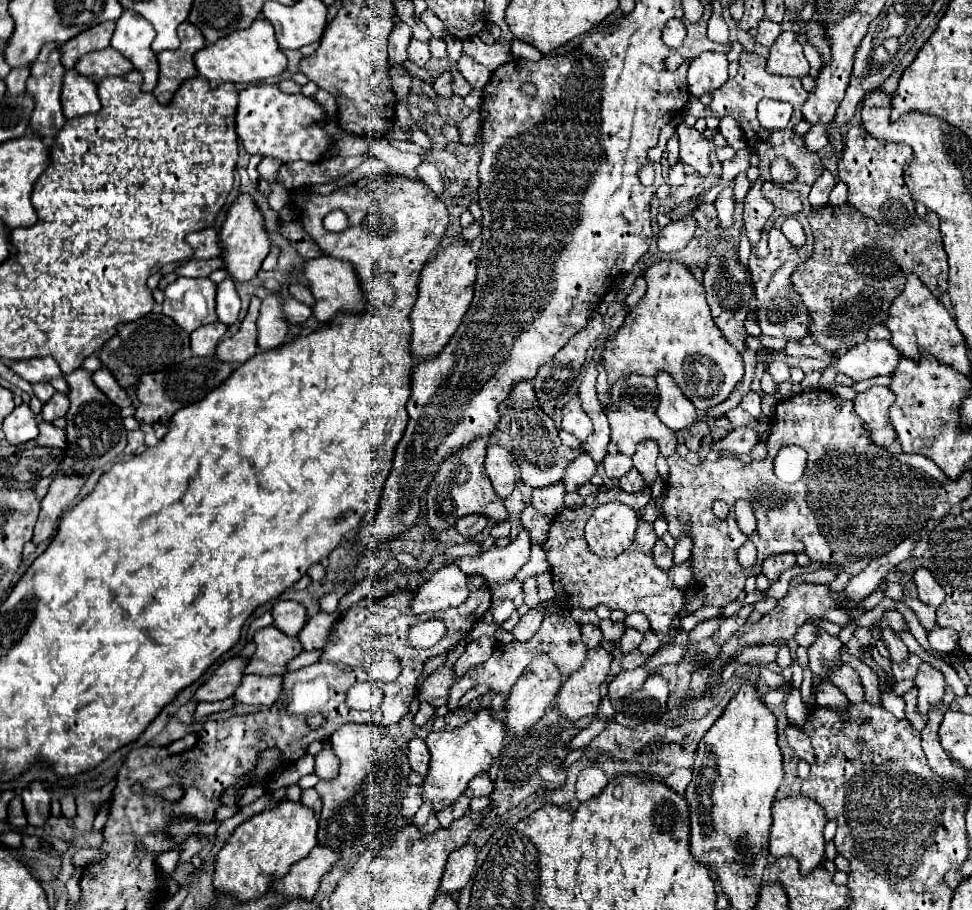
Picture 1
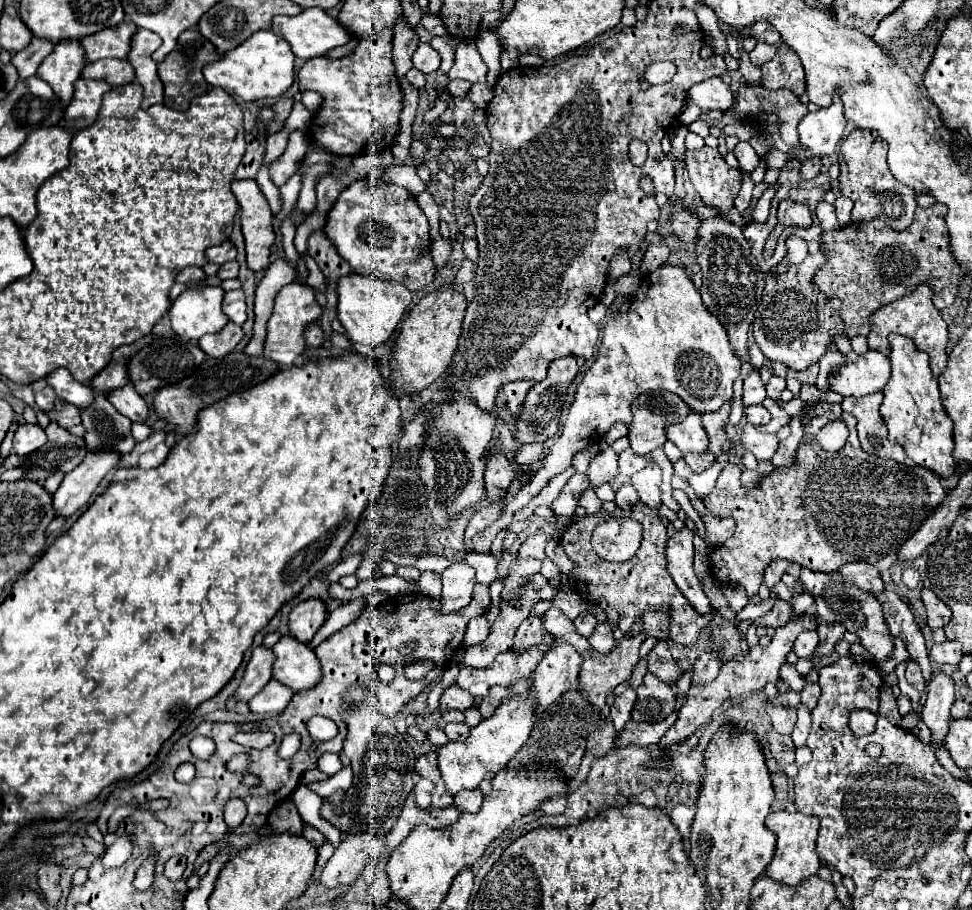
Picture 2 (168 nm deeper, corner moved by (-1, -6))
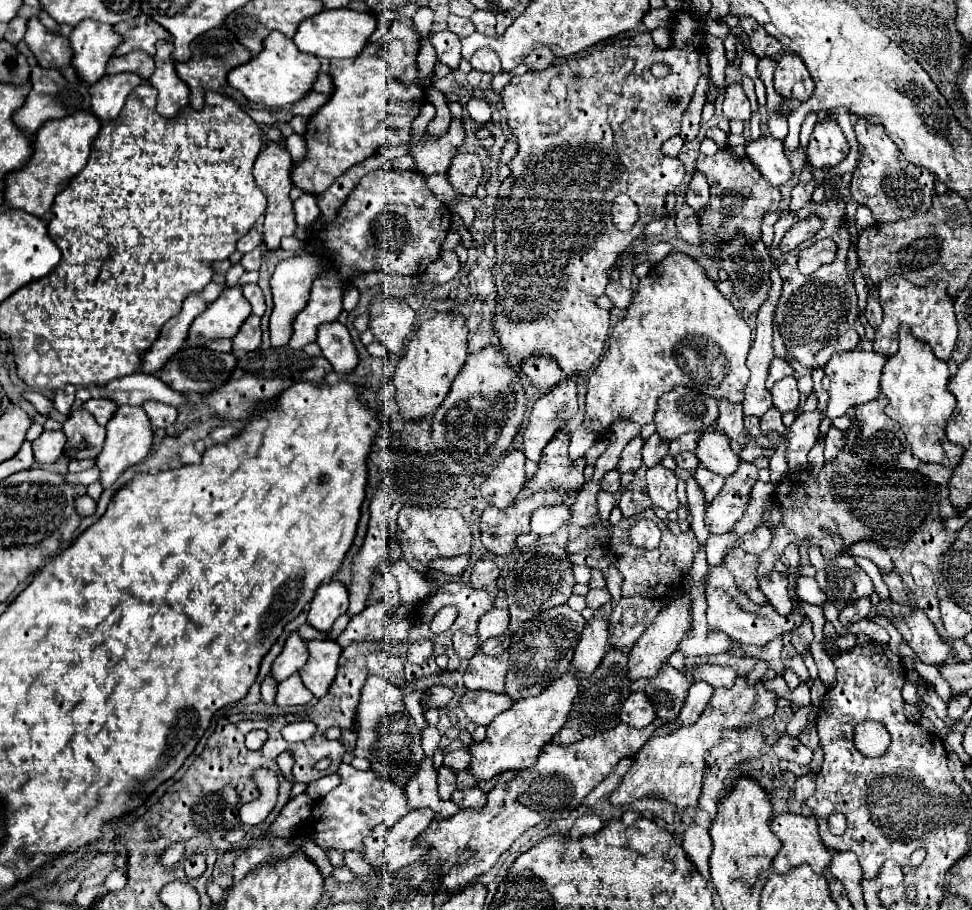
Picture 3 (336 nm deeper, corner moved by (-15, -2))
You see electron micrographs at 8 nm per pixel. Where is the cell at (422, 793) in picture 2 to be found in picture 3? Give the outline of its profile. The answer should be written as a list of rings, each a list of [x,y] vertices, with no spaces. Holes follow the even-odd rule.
[[[441,766],[439,768],[439,796],[443,800],[449,800],[451,794],[457,790],[455,786],[455,772],[447,766]]]

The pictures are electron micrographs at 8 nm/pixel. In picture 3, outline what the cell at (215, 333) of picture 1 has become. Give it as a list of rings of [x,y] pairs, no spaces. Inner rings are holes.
[[[249,316],[239,330],[239,334],[233,338],[233,350],[257,350],[261,344],[261,322],[259,316]]]

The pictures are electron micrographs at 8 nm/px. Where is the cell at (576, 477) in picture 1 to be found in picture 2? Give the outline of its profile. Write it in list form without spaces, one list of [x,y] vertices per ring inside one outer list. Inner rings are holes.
[[[605,448],[591,460],[587,478],[591,482],[591,488],[597,488],[605,482],[611,482],[615,476],[617,476],[617,454],[611,448]]]

